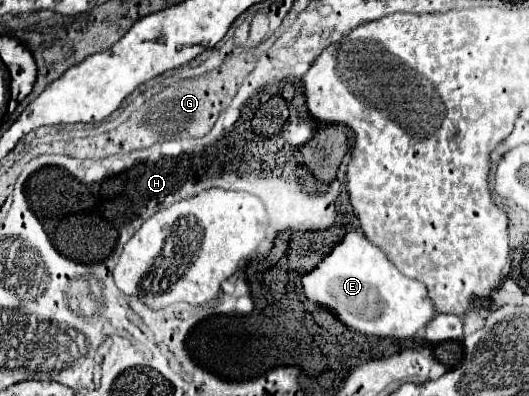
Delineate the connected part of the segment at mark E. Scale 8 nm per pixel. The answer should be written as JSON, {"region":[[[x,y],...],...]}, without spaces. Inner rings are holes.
{"region":[[[349,231],[333,251],[303,277],[307,299],[337,313],[341,323],[365,335],[405,339],[415,335],[435,315],[427,289],[417,279],[405,277],[365,235]]]}

